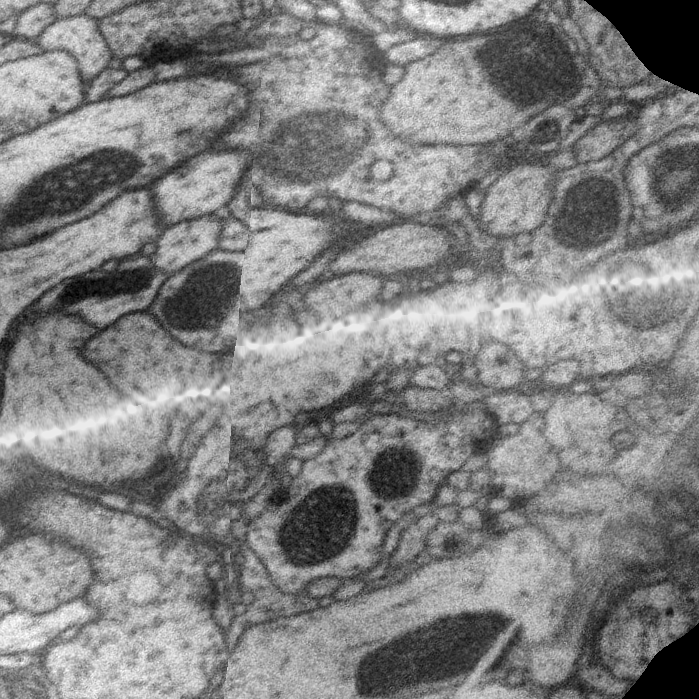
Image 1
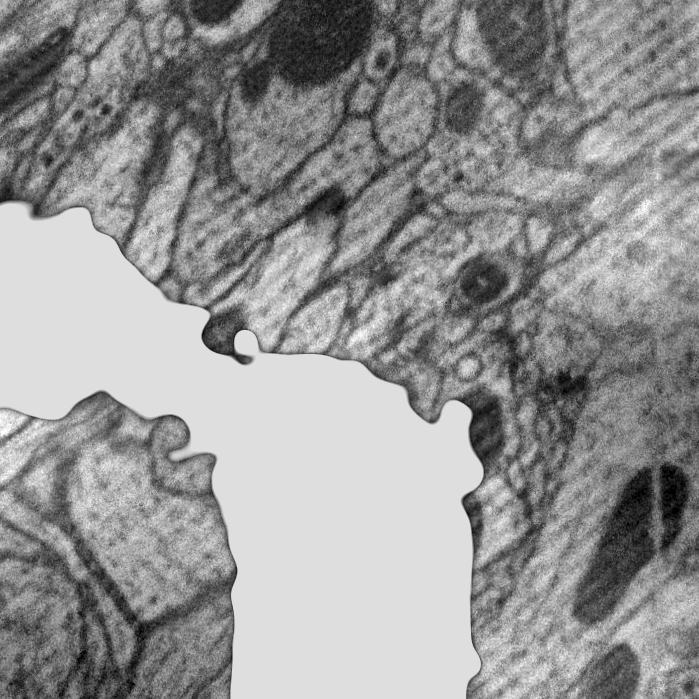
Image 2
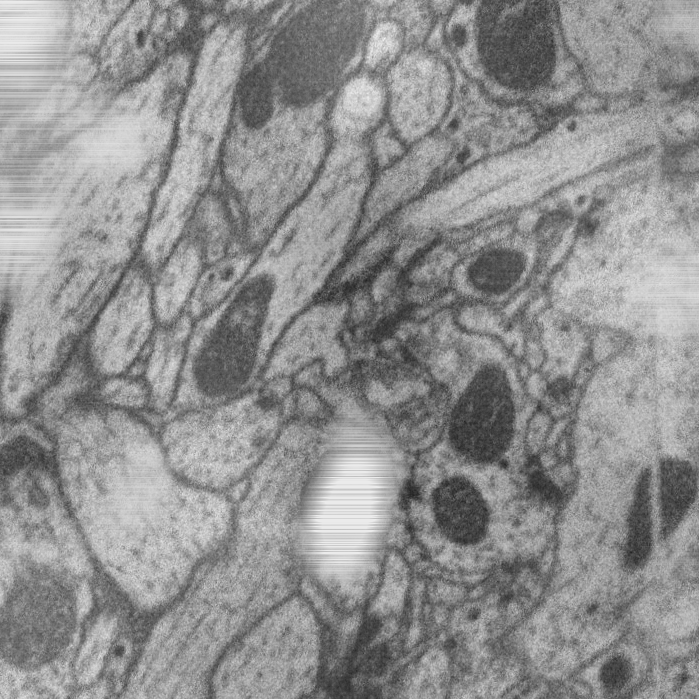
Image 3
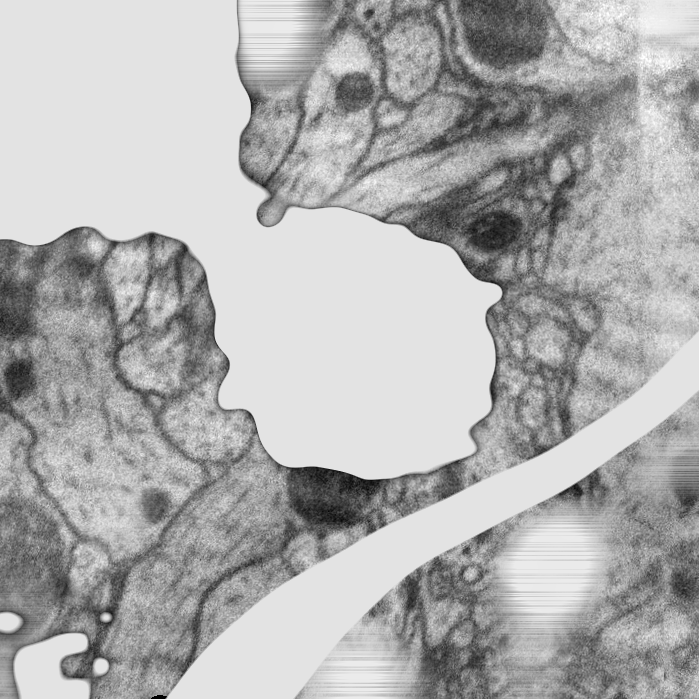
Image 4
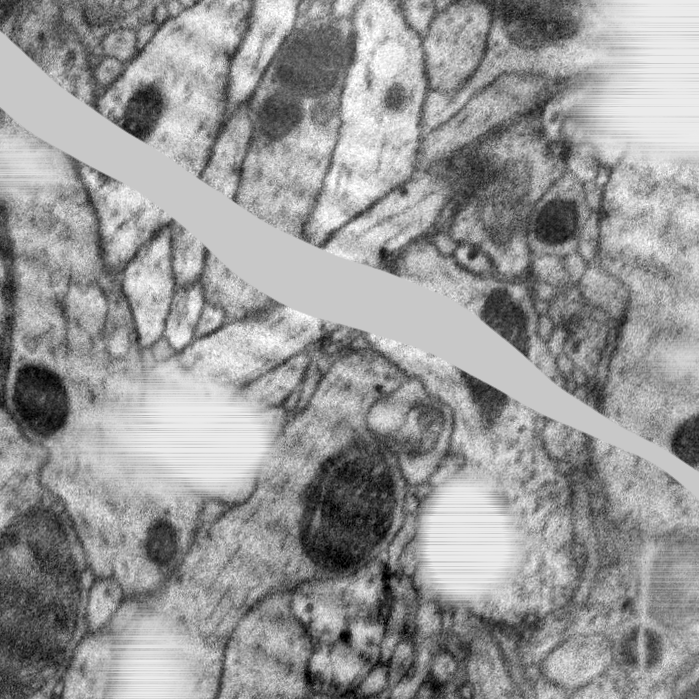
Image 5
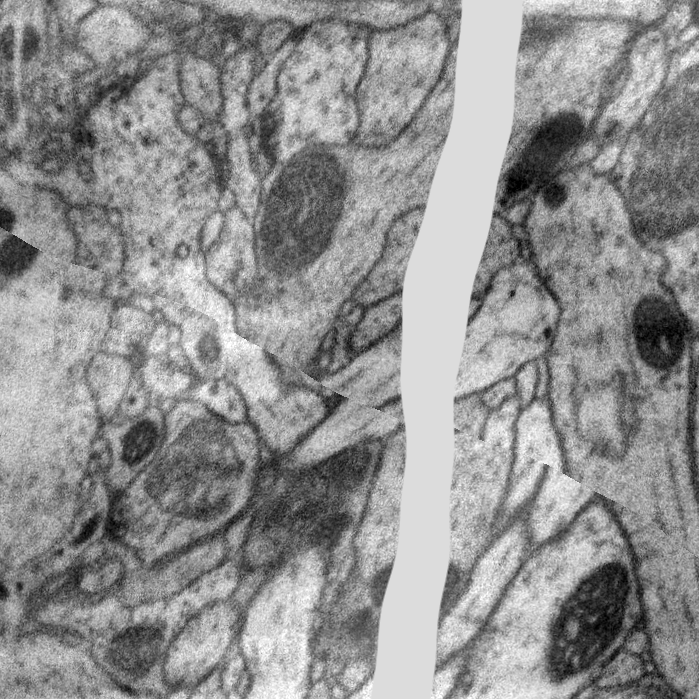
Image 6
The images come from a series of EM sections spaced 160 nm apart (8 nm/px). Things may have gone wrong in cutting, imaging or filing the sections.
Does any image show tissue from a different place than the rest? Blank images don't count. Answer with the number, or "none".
none

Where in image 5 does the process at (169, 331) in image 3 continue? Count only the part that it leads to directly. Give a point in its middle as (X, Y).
(188, 303)

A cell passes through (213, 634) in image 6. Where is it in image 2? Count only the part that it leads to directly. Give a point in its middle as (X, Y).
(404, 120)

